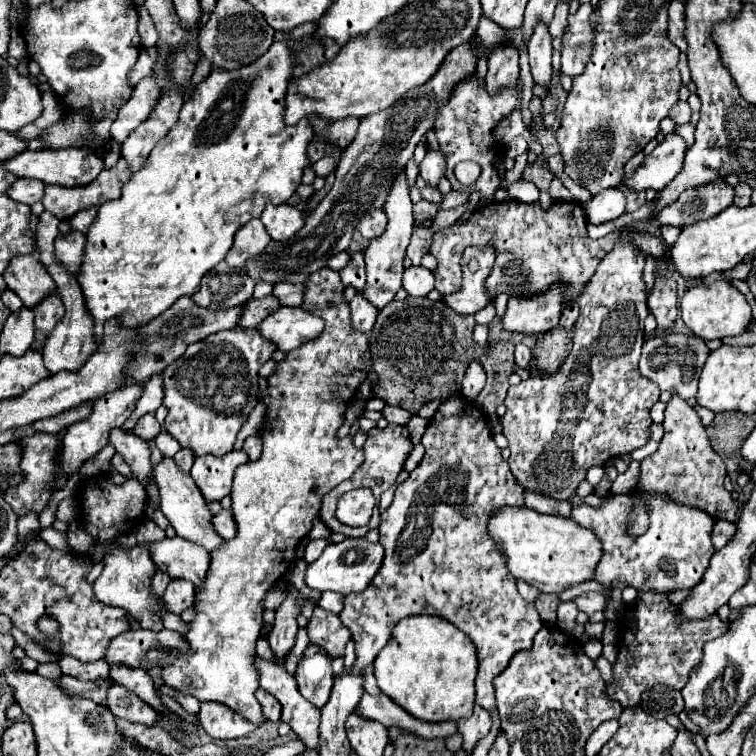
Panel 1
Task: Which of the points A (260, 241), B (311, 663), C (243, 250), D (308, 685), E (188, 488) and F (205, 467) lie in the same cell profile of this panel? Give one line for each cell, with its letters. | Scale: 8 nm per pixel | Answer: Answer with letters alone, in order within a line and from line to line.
A C
B D
E
F

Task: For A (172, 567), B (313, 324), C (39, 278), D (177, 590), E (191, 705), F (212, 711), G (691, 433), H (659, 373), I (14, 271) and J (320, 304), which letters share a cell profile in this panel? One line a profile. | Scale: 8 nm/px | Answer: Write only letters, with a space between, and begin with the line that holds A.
A
B
C I
D
E
F
G
H
J

